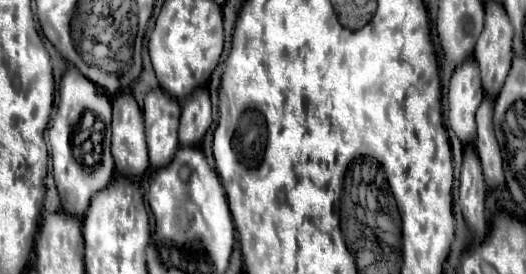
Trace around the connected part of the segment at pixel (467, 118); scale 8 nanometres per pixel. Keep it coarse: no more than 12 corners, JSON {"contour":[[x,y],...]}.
{"contour":[[465,60],[449,84],[449,128],[473,144],[483,100],[479,68]]}

